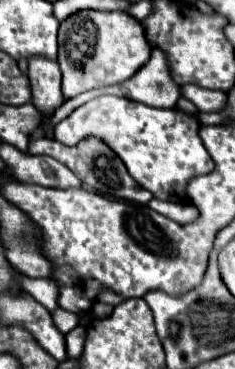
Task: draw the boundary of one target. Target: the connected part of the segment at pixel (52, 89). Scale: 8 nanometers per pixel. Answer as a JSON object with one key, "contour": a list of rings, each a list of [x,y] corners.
{"contour":[[[45,56],[29,58],[29,80],[33,86],[33,104],[45,116],[43,122],[43,130],[45,130],[51,114],[63,104],[59,64]]]}

